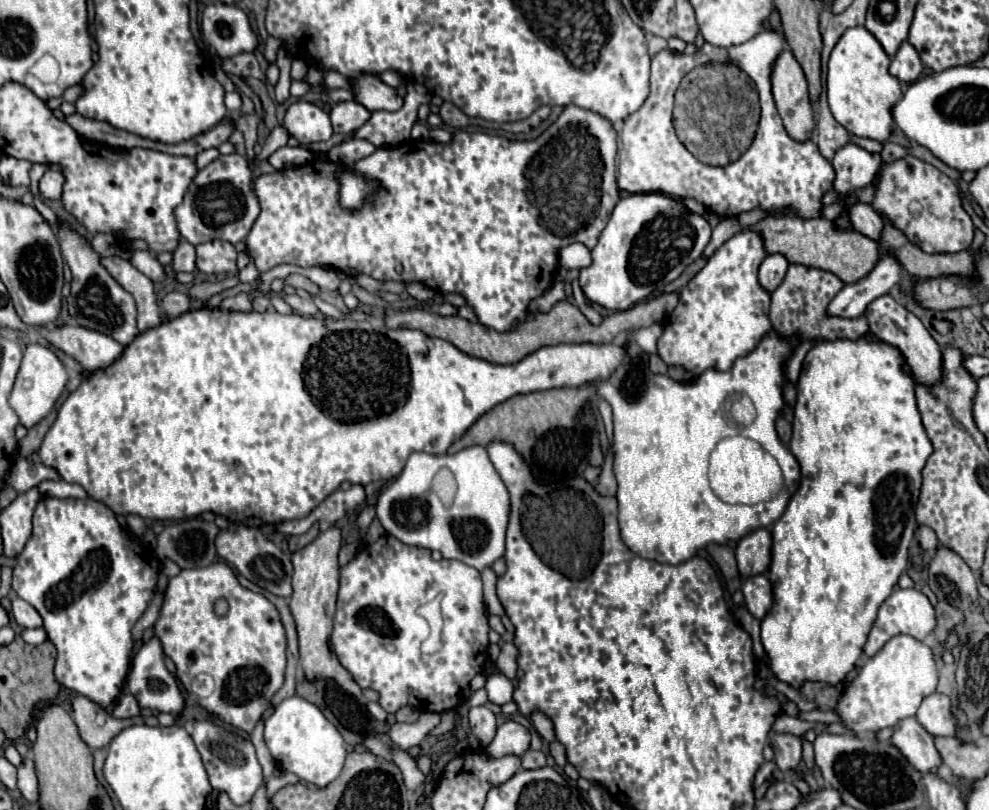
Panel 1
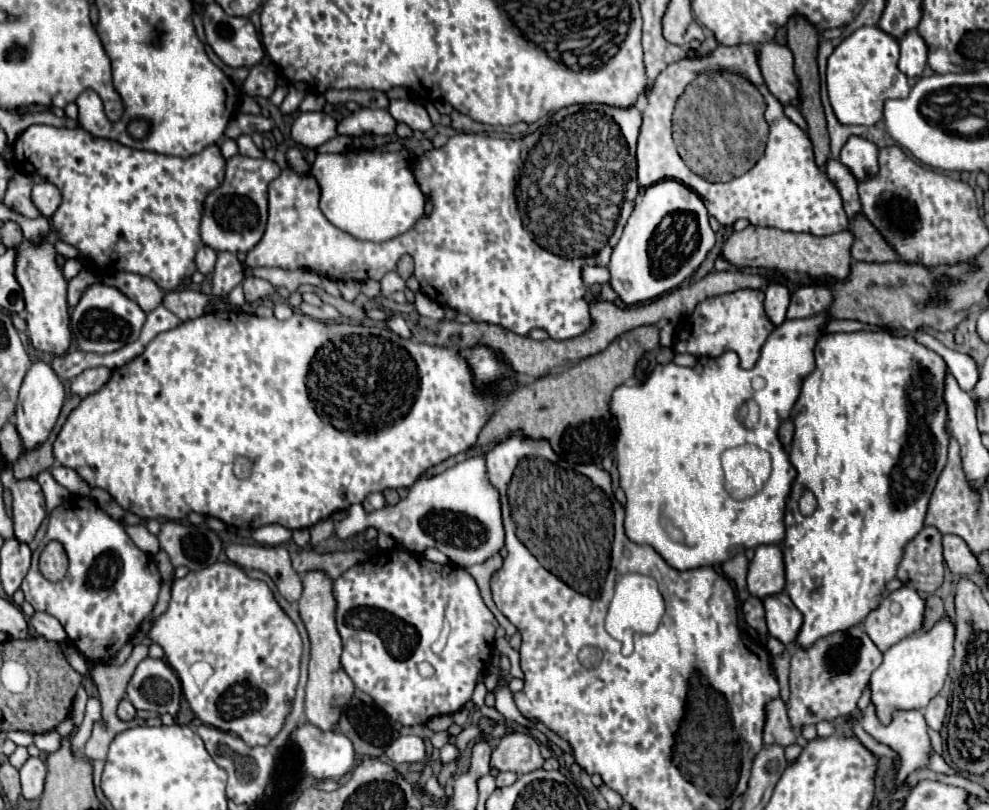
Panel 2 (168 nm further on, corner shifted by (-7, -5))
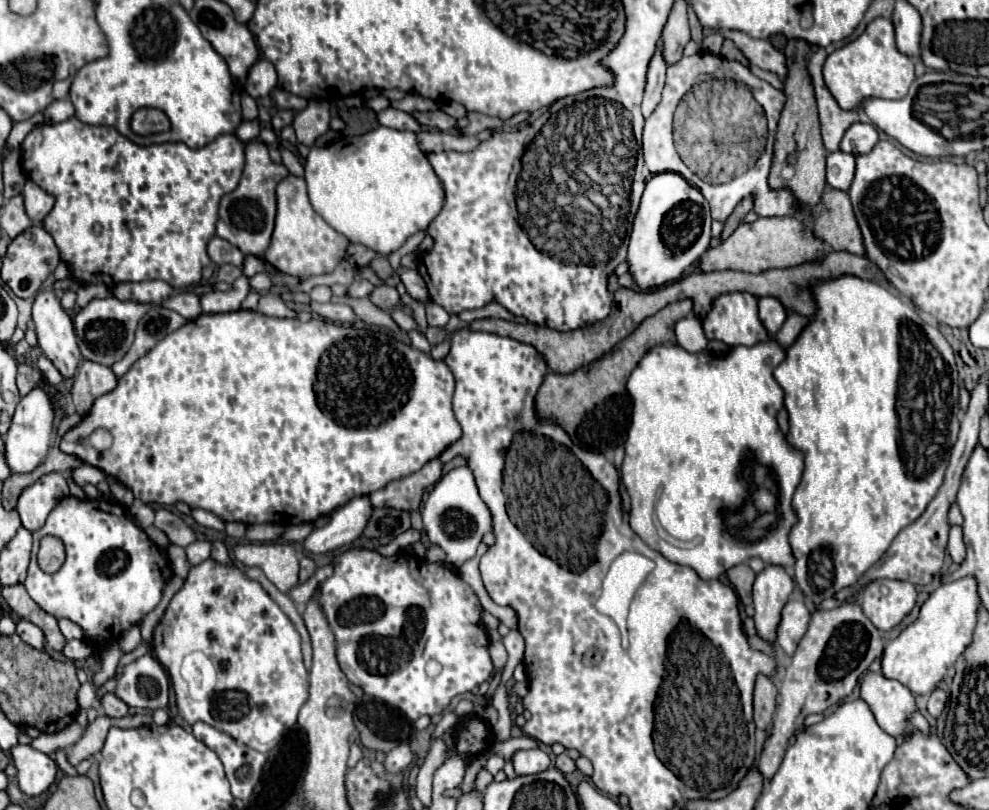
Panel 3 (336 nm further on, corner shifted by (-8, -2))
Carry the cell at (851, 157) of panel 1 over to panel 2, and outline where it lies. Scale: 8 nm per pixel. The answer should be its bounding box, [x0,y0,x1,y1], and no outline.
[840,137,878,181]

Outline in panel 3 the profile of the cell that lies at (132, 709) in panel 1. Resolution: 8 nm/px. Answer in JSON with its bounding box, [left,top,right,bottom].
[101,694,129,718]

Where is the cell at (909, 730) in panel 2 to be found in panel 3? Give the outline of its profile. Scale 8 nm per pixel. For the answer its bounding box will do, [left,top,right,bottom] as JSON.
[859,672,917,738]

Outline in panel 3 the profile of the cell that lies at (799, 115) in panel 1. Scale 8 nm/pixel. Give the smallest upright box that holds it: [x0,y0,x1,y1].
[721,30,787,78]

